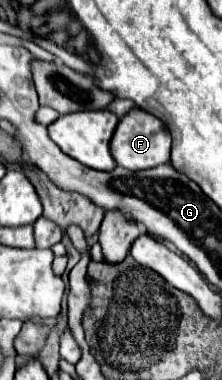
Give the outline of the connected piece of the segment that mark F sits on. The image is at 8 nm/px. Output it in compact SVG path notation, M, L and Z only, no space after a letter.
M133 107L117 125L111 141L111 155L115 157L117 165L131 169L131 171L141 171L141 169L151 169L163 163L169 163L169 149L171 149L171 133L165 127L161 119L155 115Z

